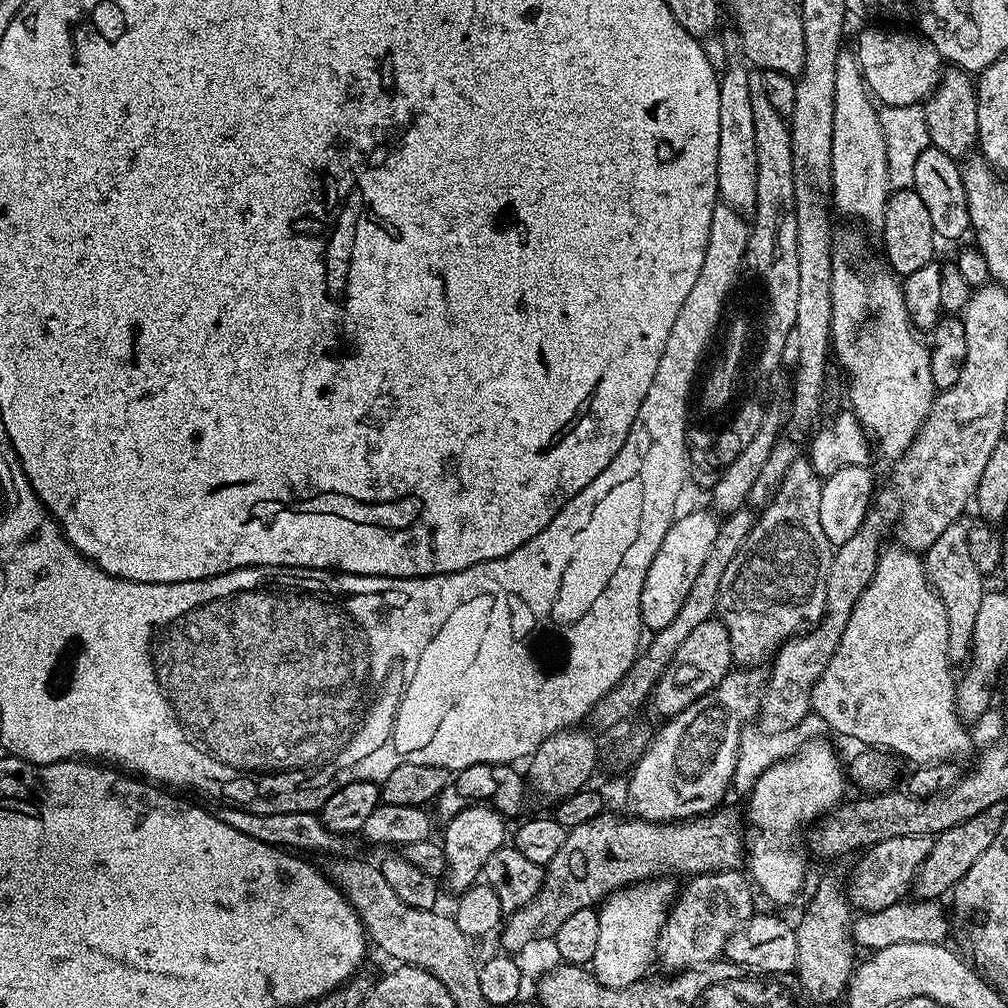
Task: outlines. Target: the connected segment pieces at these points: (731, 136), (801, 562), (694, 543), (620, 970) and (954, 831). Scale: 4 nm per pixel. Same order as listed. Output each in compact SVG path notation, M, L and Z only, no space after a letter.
M729 63L720 76L720 97L718 98L718 186L719 199L741 214L748 214L755 206L755 146L754 115L750 106L747 85L749 69L743 63Z
M797 458L796 461L786 470L780 480L780 486L772 494L772 499L763 505L759 513L756 524L749 530L746 542L738 554L734 554L734 562L726 566L726 574L722 574L722 583L718 585L718 602L716 603L716 616L724 623L726 630L730 634L730 646L732 647L732 658L740 666L760 666L779 649L785 640L793 639L805 630L811 629L820 623L826 615L828 607L828 575L834 555L834 548L826 538L826 533L822 531L822 522L820 521L820 499L822 490L820 489L821 477L816 477L817 469L814 467L811 459Z
M711 511L708 512L677 515L670 530L666 530L666 538L662 538L662 546L658 546L658 554L654 554L654 562L650 562L646 582L642 584L640 613L644 628L652 628L653 633L674 622L678 610L682 610L682 602L686 602L686 594L690 594L690 586L694 586L694 578L698 578L698 570L702 570L702 562L706 562L706 554L710 554L714 538L718 538L720 520Z
M657 878L645 880L643 884L632 884L628 888L619 888L617 892L611 892L607 900L599 905L597 911L598 944L590 963L590 971L599 984L604 984L607 988L631 988L632 984L640 982L649 975L648 967L651 966L652 960L654 964L658 956L660 931L664 928L677 895L678 884L675 879Z
M1003 803L994 804L978 814L974 814L974 818L961 824L955 824L950 830L941 832L939 836L935 837L930 854L920 865L920 870L916 874L914 892L917 894L915 895L930 901L943 898L942 896L947 897L966 874L966 870L970 870L970 866L974 866L974 862L978 862L982 850L986 850L986 846L990 846L990 842L998 834L1002 822L1006 818L1004 808Z

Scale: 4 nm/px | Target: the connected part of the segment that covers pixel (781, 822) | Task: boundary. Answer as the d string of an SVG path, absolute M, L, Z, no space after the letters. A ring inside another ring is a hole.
M811 739L806 742L785 760L778 761L770 766L753 786L751 792L747 793L748 812L746 808L746 820L749 825L757 828L757 832L750 836L750 847L746 852L746 872L753 885L757 889L764 891L764 896L768 900L773 900L776 904L788 904L800 892L800 887L804 884L804 871L808 864L804 861L805 849L799 842L802 842L802 832L800 827L811 825L820 819L825 812L832 811L837 804L845 799L844 780L846 784L846 768L840 765L840 760L836 757L836 752L824 740Z

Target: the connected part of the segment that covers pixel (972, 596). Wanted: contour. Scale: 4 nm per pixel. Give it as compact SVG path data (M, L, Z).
M964 522L946 526L946 530L942 530L938 542L934 542L934 546L930 546L922 556L922 560L924 560L923 575L928 577L933 592L946 606L948 643L952 646L956 646L956 644L971 645L974 618L978 618L978 606L986 591L985 577L978 570L978 566L974 566L974 562L970 558L968 529L969 525Z

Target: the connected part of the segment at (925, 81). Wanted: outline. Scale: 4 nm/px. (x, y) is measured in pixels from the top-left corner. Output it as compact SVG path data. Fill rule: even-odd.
M864 26L856 40L854 55L860 62L869 93L881 105L910 107L923 105L936 91L942 75L942 58L935 46L919 34L911 36L908 30L891 32L888 26Z

